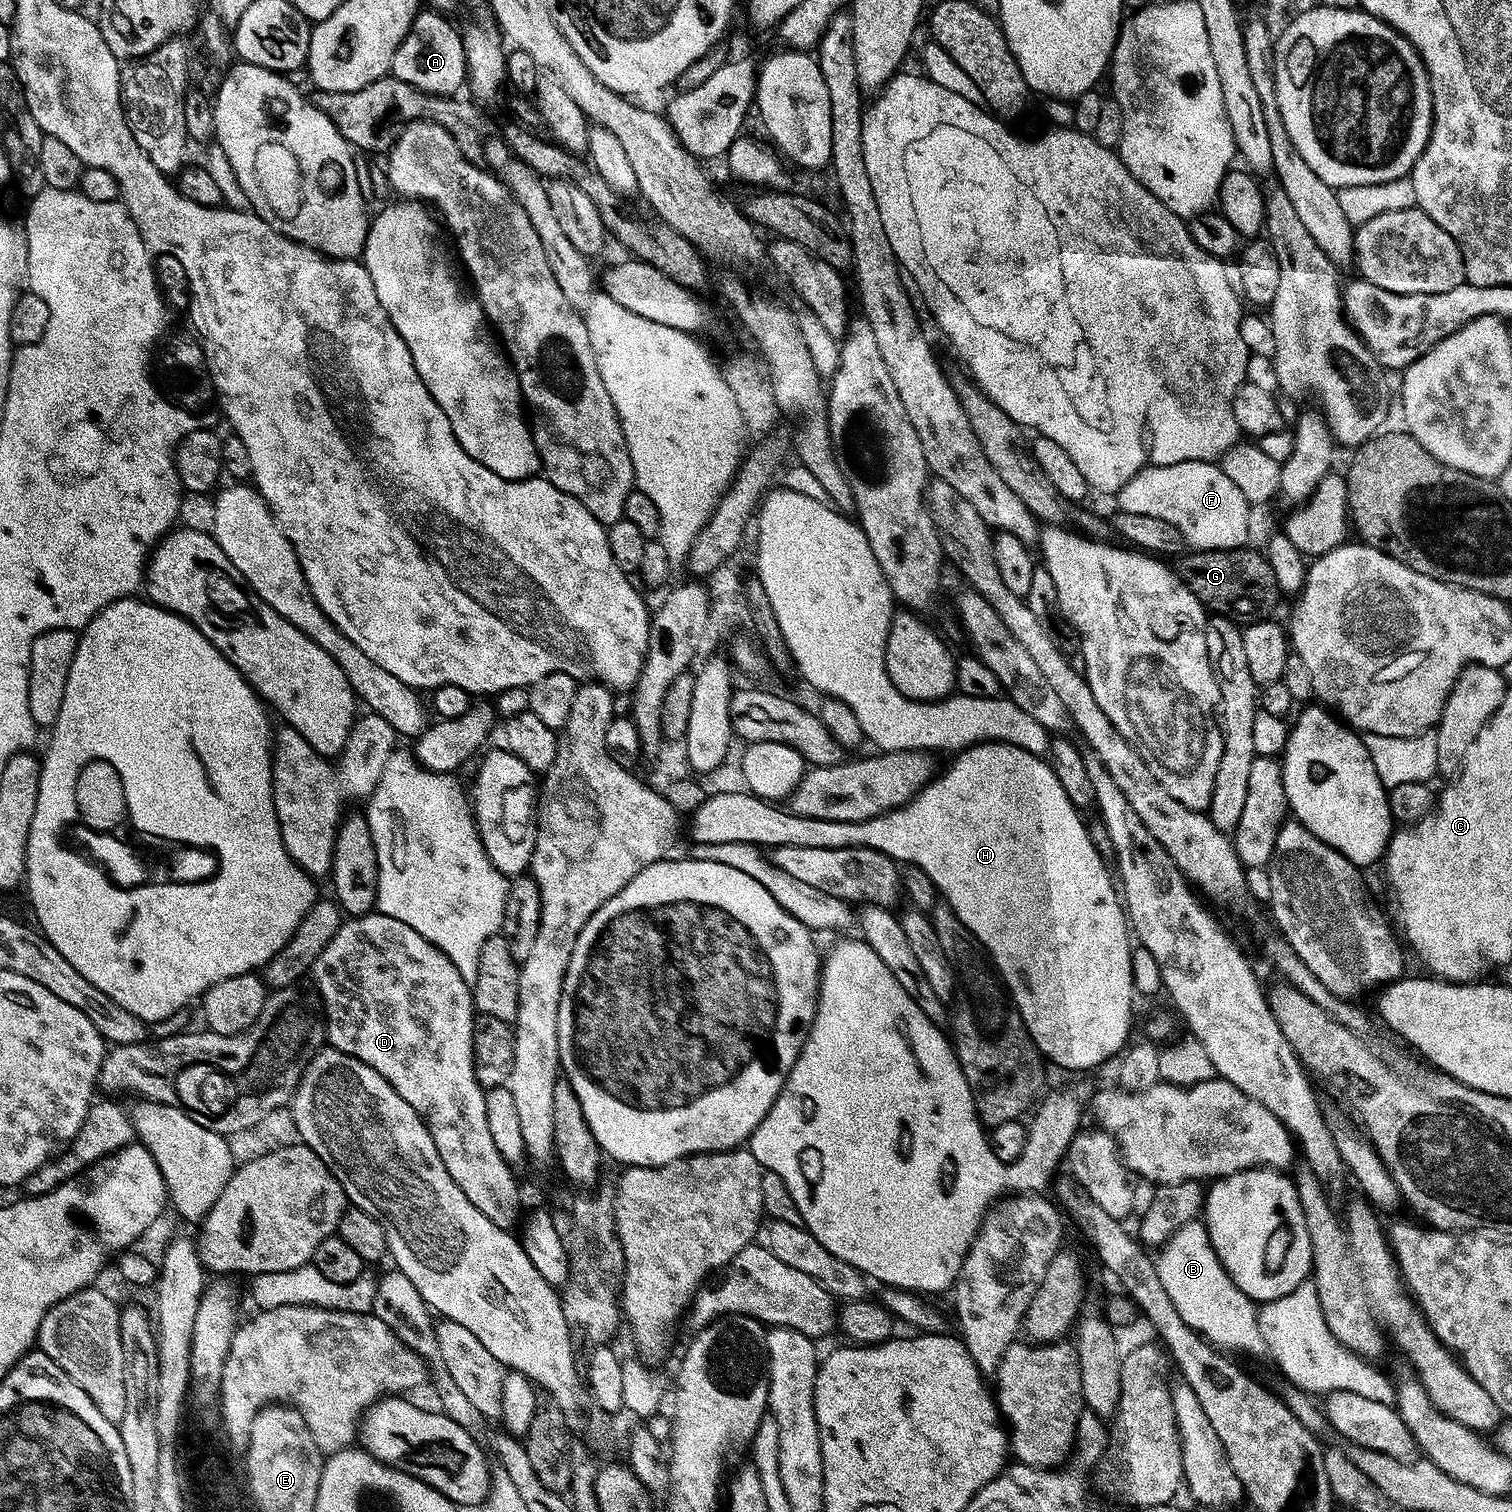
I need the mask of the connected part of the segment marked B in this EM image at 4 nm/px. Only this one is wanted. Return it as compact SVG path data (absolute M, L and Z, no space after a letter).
M1203 1223L1182 1226L1159 1252L1160 1256L1155 1257L1156 1273L1166 1294L1170 1294L1170 1302L1174 1302L1174 1310L1178 1310L1186 1326L1200 1333L1217 1349L1232 1354L1265 1351L1264 1339L1258 1330L1257 1305L1249 1296L1242 1294L1242 1290L1238 1290L1222 1266Z

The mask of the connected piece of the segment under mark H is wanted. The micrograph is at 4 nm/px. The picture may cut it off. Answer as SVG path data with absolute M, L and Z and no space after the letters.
M981 743L965 748L952 764L949 772L941 771L923 788L908 804L887 812L884 816L875 816L873 820L864 820L860 824L850 822L834 822L797 816L791 810L783 812L775 803L753 796L751 792L732 794L708 794L700 806L691 813L692 836L697 845L742 843L759 846L761 849L786 846L791 847L824 847L826 850L839 848L868 847L884 852L890 859L897 862L907 862L909 865L921 868L934 882L939 895L951 906L956 917L964 923L964 927L984 947L988 954L991 967L998 973L1007 993L1012 997L1018 1014L1028 1031L1027 1036L1034 1041L1045 1061L1057 1064L1060 1068L1096 1068L1107 1062L1111 1056L1119 1057L1129 1043L1128 1035L1132 1032L1132 998L1134 991L1131 976L1131 954L1134 947L1130 939L1129 920L1121 893L1114 883L1114 876L1108 873L1104 865L1105 857L1094 846L1088 833L1089 825L1084 824L1081 809L1076 808L1066 798L1066 790L1062 790L1062 782L1058 782L1058 774L1054 774L1051 763L1043 755L1028 753L1016 745L1003 743Z

